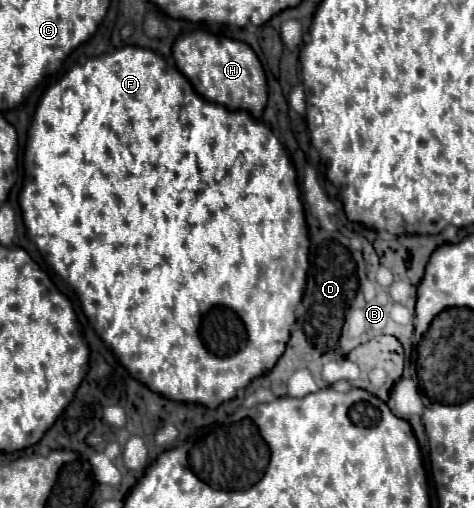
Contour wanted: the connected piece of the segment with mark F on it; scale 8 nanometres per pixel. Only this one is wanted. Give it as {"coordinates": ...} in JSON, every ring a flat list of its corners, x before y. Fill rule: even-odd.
{"coordinates":[[128,45,94,57,84,65,75,65,47,88,28,131,24,177,24,189,20,191,18,201,28,237,46,257,46,263,76,289,90,325,114,351,132,379,166,399,216,409,224,401,234,399,250,381,268,373,276,365,290,337,294,309,302,299,310,241,300,191,296,187,296,171,282,149,282,143,266,125,254,121,244,111,230,113,222,105,204,101,194,93,186,77,182,77,176,67,170,67,160,55,150,49],[214,307,222,307,222,313,208,313]]}

